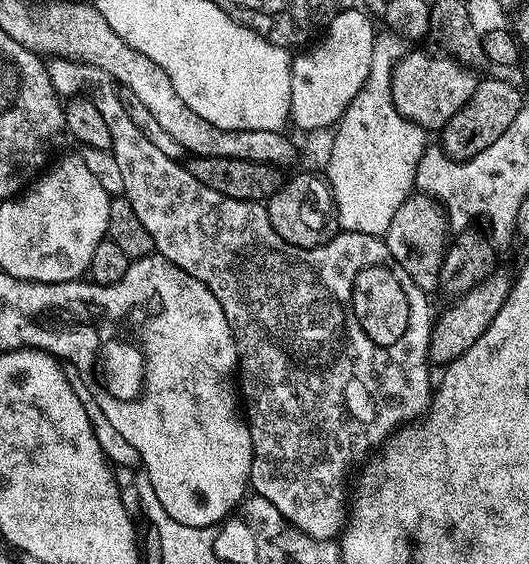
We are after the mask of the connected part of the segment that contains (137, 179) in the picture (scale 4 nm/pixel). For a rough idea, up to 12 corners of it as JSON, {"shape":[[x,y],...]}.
{"shape":[[96,103],[157,256],[224,307],[250,489],[335,540],[346,467],[430,403],[382,237],[296,247]]}

